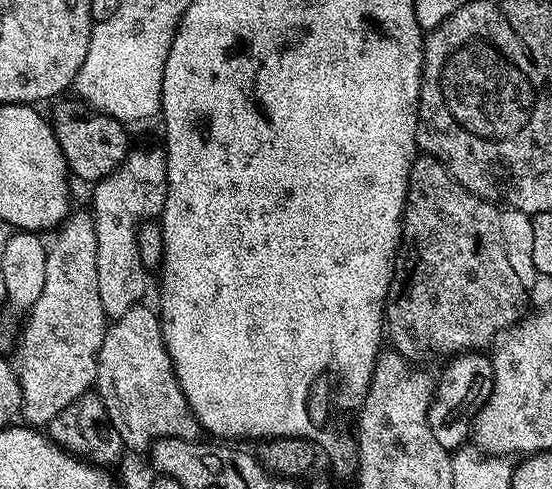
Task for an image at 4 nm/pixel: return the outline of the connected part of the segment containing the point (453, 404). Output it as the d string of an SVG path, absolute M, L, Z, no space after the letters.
M467 350L457 353L445 361L446 369L436 380L434 400L428 410L428 426L432 426L432 434L436 442L447 450L458 450L462 444L471 439L472 428L469 423L454 424L454 419L466 408L470 395L474 392L475 405L482 405L490 397L490 391L494 389L494 371L490 365L491 357L478 350Z

